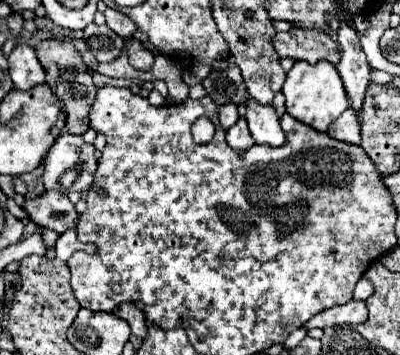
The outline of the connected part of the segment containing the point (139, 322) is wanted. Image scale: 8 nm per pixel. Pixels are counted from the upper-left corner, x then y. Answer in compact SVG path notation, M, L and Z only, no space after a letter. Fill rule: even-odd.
M123 303L123 305L115 307L113 313L129 323L131 335L135 335L137 339L145 339L147 337L147 319L145 319L143 311L137 309L133 303Z

